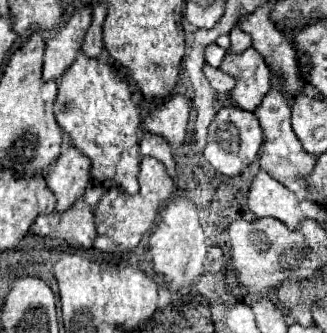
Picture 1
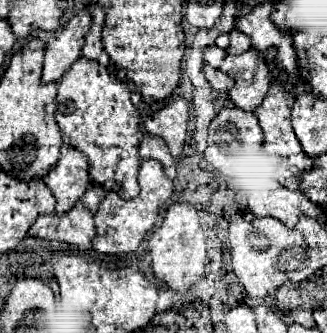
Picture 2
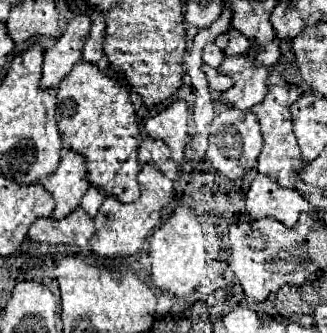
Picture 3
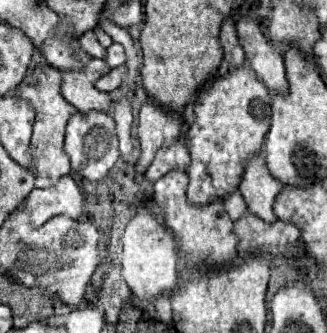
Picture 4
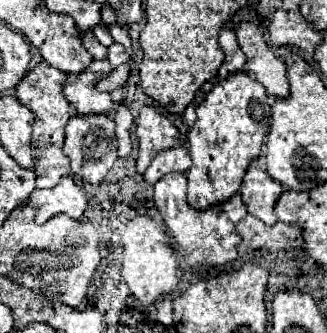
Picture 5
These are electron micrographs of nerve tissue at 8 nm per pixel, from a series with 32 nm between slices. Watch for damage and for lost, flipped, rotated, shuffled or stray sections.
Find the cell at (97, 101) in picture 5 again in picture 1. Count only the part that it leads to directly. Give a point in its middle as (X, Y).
(252, 74)

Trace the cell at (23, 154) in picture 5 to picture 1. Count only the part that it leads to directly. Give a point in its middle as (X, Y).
(313, 120)

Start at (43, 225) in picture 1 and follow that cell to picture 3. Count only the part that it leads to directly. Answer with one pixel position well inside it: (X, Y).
(76, 230)

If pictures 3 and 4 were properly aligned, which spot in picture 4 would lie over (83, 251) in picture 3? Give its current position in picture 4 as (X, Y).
(243, 251)

